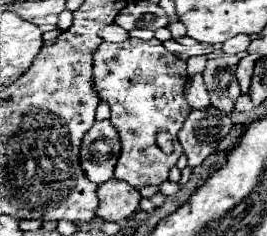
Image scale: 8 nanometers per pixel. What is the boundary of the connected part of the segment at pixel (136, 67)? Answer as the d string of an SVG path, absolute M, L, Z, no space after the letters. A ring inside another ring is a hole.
M127 38L125 42L101 42L93 54L93 86L97 96L109 104L111 118L121 138L121 156L115 166L115 178L135 188L147 184L159 186L183 154L177 132L183 126L191 106L185 102L185 84L189 80L185 60L173 56L157 38ZM167 130L173 136L173 152L167 156L155 144L155 134Z

